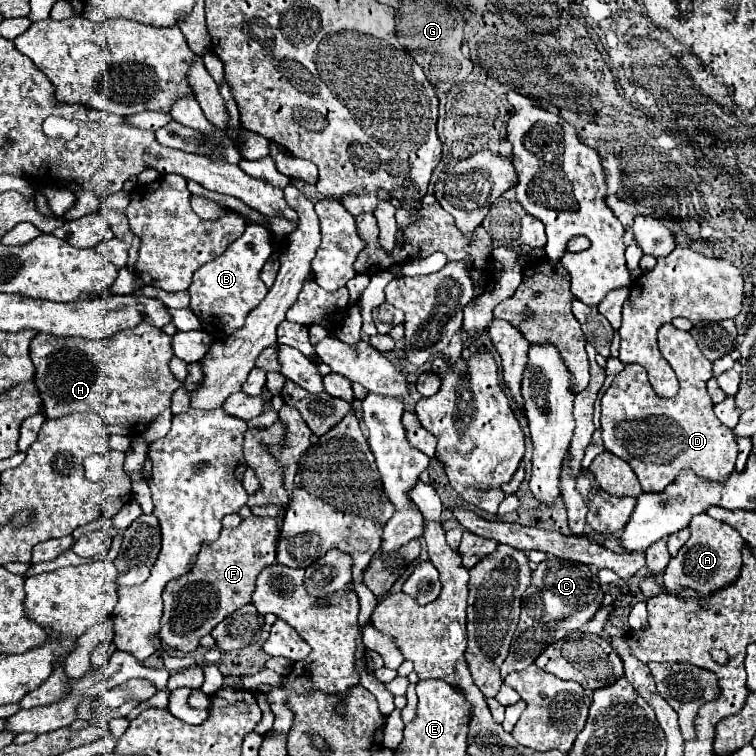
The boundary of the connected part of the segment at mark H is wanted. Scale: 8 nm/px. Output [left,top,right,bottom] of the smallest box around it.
[31,323,183,435]

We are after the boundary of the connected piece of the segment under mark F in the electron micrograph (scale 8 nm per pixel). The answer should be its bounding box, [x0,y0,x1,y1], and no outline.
[159,517,279,651]

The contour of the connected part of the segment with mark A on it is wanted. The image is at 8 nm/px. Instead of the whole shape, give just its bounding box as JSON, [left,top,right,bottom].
[663,515,743,599]

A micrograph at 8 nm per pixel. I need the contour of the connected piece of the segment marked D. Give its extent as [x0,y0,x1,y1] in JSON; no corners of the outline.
[601,323,737,493]

